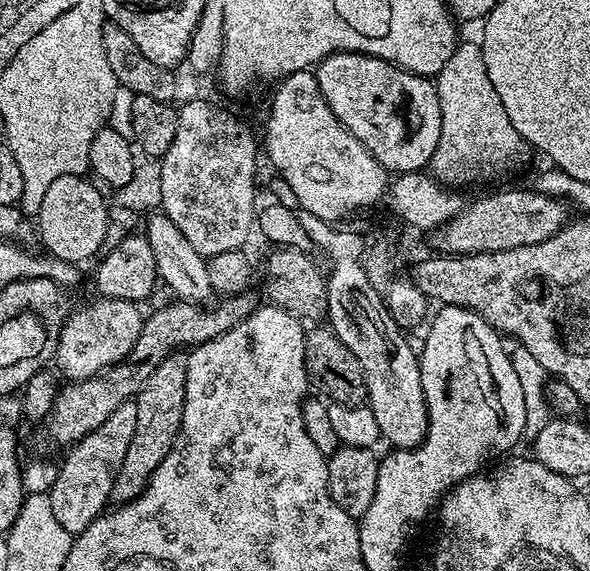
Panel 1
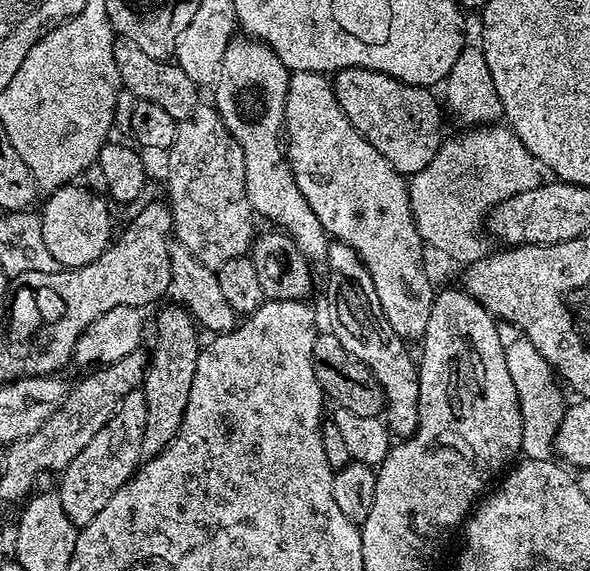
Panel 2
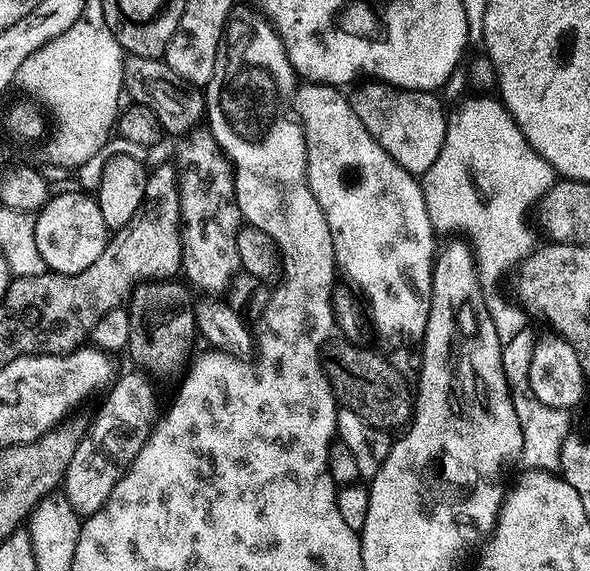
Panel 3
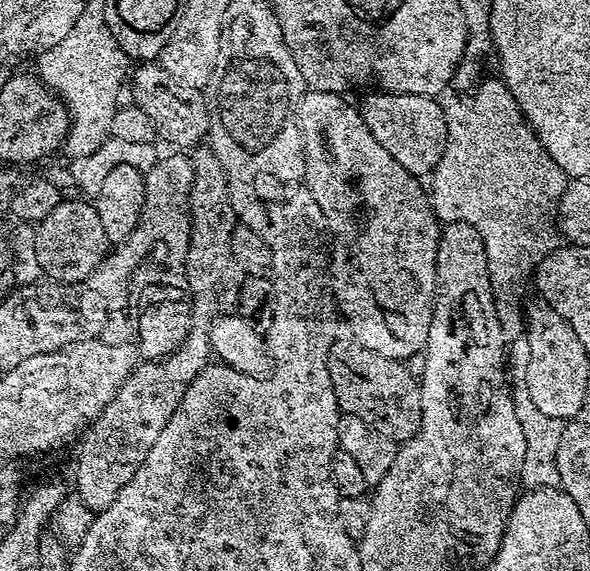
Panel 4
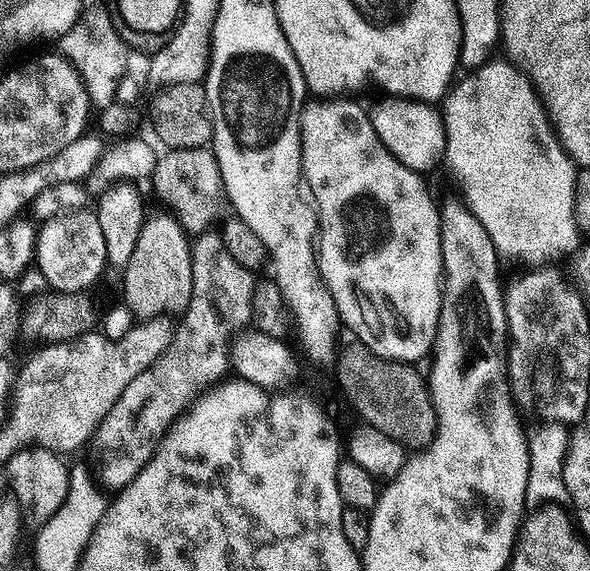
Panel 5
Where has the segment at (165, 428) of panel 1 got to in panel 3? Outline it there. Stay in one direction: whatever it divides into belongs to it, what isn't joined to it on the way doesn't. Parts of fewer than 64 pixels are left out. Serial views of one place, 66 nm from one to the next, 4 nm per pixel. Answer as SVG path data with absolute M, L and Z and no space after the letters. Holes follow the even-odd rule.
M146 282L135 289L127 305L130 318L130 338L126 349L127 355L132 355L133 365L139 366L149 377L157 381L168 380L171 376L179 377L189 367L193 359L192 347L198 341L196 331L196 310L194 296L191 296L182 285L177 282Z

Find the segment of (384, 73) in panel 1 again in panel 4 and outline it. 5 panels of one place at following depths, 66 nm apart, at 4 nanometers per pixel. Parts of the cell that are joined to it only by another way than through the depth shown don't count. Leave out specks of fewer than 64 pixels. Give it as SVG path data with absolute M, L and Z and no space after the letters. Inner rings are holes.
M375 90L358 107L370 134L381 144L411 176L427 177L438 166L446 142L446 118L444 104L431 96L419 96L409 92Z

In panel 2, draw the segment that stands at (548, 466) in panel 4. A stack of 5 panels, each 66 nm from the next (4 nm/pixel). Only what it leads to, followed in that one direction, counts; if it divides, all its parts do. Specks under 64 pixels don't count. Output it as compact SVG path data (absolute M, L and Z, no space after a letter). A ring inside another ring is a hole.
M520 336L518 342L504 348L506 370L510 370L510 382L518 394L518 406L522 414L522 442L520 452L530 460L547 460L554 452L554 438L564 417L566 399L560 393L561 385L546 358L538 354L534 342ZM556 382L558 385L556 385ZM560 387L560 388L559 388Z

